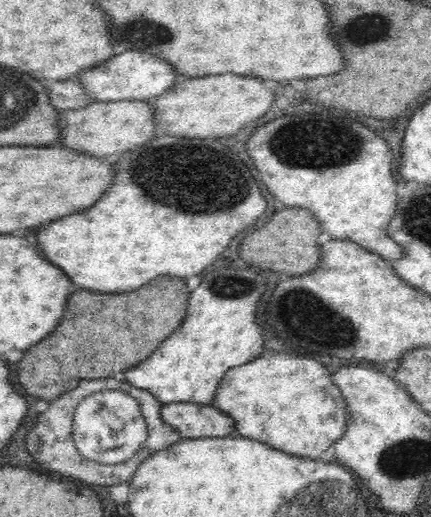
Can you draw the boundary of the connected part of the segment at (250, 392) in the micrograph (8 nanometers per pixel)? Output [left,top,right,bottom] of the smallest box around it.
[212,351,349,459]

